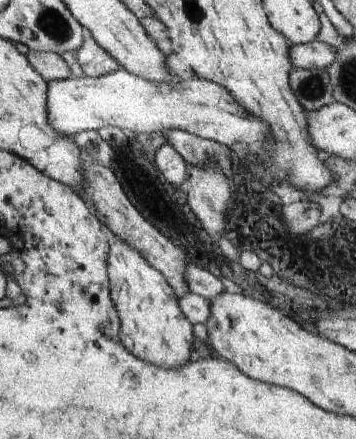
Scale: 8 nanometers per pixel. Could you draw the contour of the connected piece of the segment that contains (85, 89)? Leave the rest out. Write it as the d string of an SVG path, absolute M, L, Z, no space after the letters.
M119 68L117 72L98 78L84 76L51 80L47 82L47 87L46 118L48 124L58 134L69 139L73 139L78 133L84 131L98 131L103 126L118 126L131 137L139 132L182 129L232 148L242 145L264 147L271 132L268 123L248 114L230 94L230 91L225 89L225 86L206 80L204 77L194 76L185 81L157 83L137 77Z

